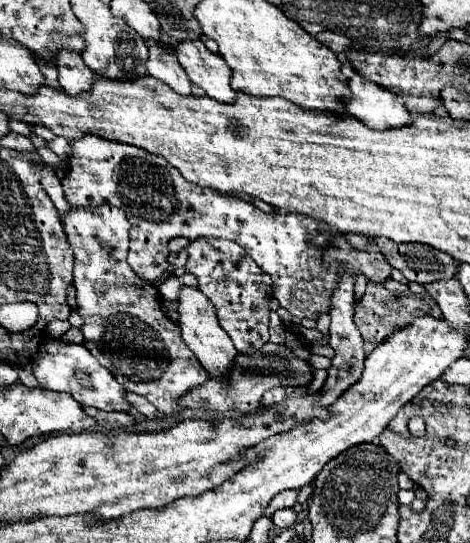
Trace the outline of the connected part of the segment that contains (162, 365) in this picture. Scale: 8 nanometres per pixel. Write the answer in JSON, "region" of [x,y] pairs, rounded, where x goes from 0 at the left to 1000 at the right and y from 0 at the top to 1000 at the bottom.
{"region":[[[217,376],[209,383],[153,383],[136,401],[136,424],[149,457],[157,464],[157,530],[162,530],[166,578],[179,586],[179,600],[174,600],[179,637],[221,678],[238,685],[238,692],[272,722],[289,722],[306,729],[345,762],[370,766],[374,759],[383,759],[383,751],[374,751],[374,737],[383,737],[391,722],[404,722],[409,715],[434,707],[434,700],[443,700],[443,685],[426,674],[417,656],[387,630],[383,600],[374,593],[362,593],[362,586],[345,575],[336,534],[323,530],[323,523],[294,512],[272,490],[268,468],[272,468],[277,413],[264,390],[230,376]]]}

